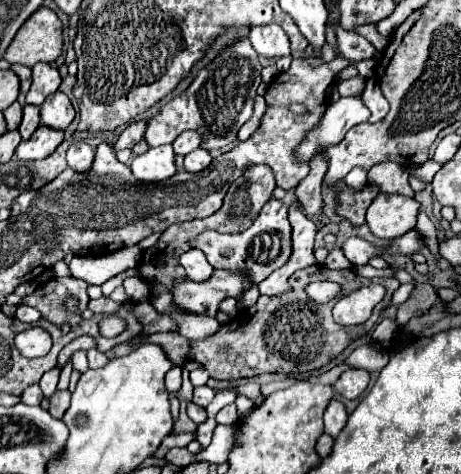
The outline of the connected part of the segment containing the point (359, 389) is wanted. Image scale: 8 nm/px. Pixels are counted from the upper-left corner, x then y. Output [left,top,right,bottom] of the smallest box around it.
[334,370,370,400]

